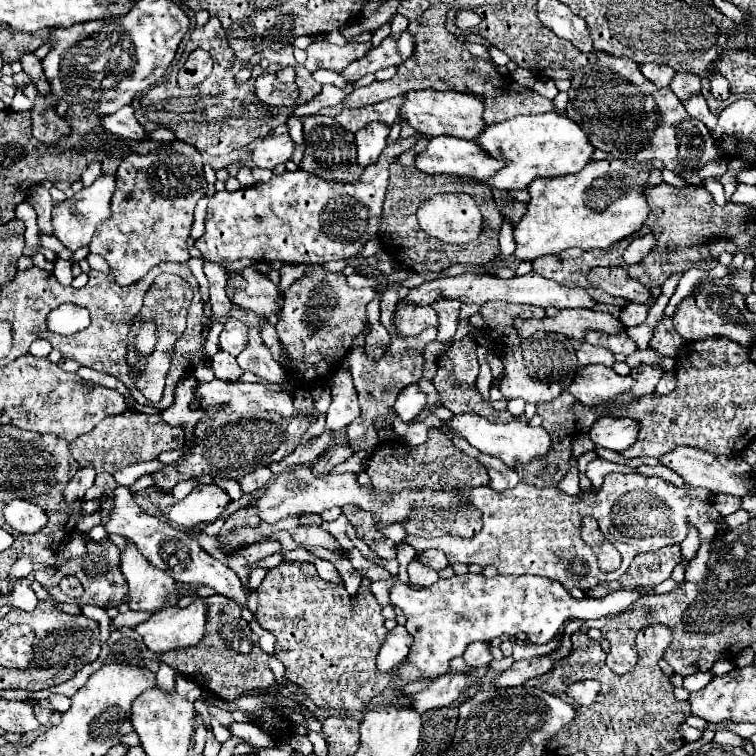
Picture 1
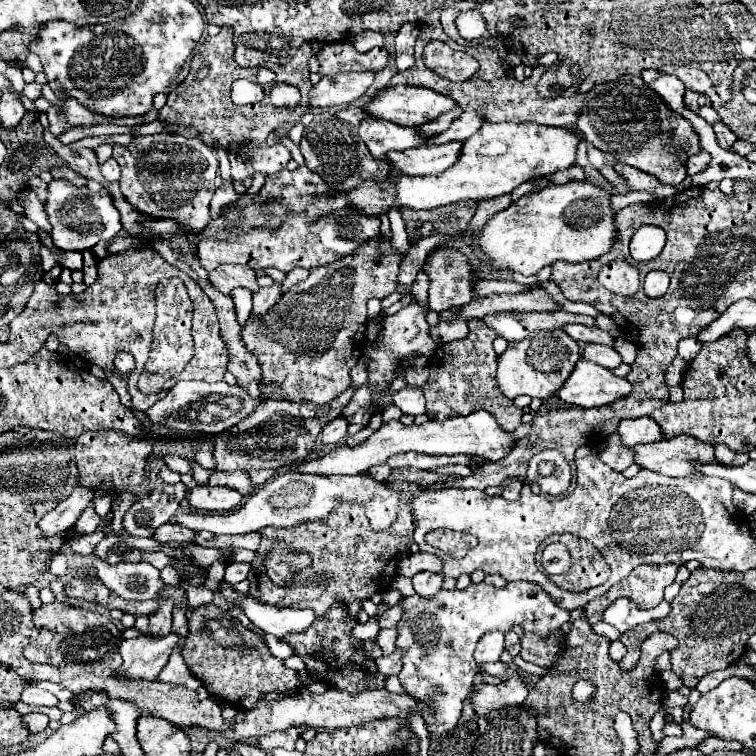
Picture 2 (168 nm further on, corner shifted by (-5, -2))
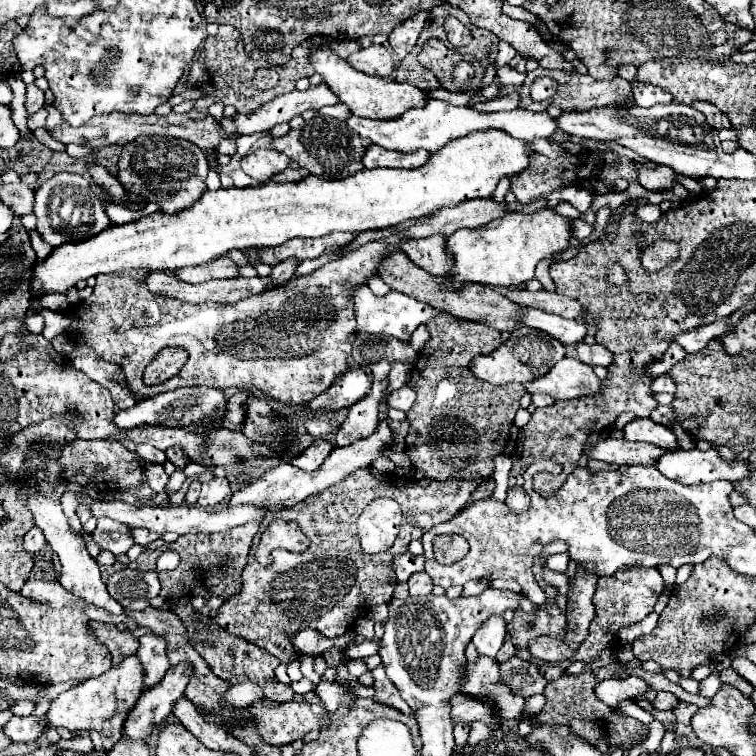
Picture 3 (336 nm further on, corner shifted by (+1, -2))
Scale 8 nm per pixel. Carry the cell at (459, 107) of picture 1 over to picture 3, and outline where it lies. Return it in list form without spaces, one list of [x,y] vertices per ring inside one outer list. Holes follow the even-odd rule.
[[[319,49],[317,53],[313,53],[311,63],[315,67],[317,73],[321,73],[323,81],[329,85],[329,89],[333,93],[339,95],[341,103],[345,103],[353,115],[357,117],[369,117],[369,119],[397,119],[401,117],[407,109],[413,107],[425,107],[425,103],[429,101],[427,91],[421,91],[409,83],[399,83],[387,77],[377,77],[377,75],[365,75],[361,71],[355,71],[353,67],[349,67],[349,63],[341,57],[337,57],[335,53],[331,53],[329,49]]]

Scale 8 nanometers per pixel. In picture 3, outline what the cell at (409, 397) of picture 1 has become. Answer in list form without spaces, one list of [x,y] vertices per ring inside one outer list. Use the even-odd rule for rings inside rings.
[[[407,385],[389,395],[389,407],[393,407],[393,409],[409,411],[413,407],[413,403],[415,403],[415,393]]]

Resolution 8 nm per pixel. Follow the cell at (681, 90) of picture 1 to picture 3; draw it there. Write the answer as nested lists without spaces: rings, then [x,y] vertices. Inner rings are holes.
[[[699,101],[699,103],[691,103],[693,109],[701,111],[705,117],[707,117],[707,123],[713,127],[713,129],[723,129],[723,127],[731,127],[729,125],[729,119],[725,113],[721,113],[715,105],[707,103],[707,101]]]

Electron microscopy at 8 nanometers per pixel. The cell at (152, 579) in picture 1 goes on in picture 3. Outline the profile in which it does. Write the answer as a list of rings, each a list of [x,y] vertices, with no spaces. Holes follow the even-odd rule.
[[[145,633],[143,637],[139,637],[137,657],[145,667],[145,689],[159,683],[165,671],[171,667],[167,657],[167,643],[157,633]]]

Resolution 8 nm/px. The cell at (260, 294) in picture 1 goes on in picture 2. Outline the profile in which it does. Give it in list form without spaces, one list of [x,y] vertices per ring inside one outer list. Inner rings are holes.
[[[223,265],[223,267],[217,267],[215,271],[211,271],[207,275],[209,283],[229,295],[235,287],[245,287],[249,291],[259,291],[259,285],[257,285],[257,275],[251,267],[239,267],[239,265]]]

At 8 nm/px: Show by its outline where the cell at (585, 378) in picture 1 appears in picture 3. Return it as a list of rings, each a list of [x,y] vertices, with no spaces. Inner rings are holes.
[[[561,359],[547,375],[525,383],[527,393],[547,393],[555,401],[559,399],[579,399],[601,391],[601,381],[593,369],[577,359]]]

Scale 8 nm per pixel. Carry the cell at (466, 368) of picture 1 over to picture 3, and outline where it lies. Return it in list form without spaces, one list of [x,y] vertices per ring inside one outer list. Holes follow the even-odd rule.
[[[441,313],[437,321],[427,323],[431,339],[425,343],[423,351],[419,353],[419,359],[409,375],[407,385],[417,393],[415,405],[407,411],[407,419],[411,423],[409,435],[405,437],[407,453],[415,467],[423,469],[429,479],[449,479],[449,477],[463,477],[463,479],[477,479],[477,477],[489,477],[493,475],[493,457],[501,455],[505,449],[505,443],[509,439],[509,429],[513,425],[515,413],[519,409],[519,399],[525,393],[525,387],[520,383],[508,383],[502,386],[485,383],[483,379],[477,379],[469,363],[477,355],[491,355],[501,345],[501,333],[497,333],[491,327],[455,319],[447,313]]]

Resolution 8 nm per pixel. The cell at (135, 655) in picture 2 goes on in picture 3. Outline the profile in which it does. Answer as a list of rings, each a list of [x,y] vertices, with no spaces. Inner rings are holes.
[[[129,655],[119,665],[113,665],[97,679],[87,679],[75,685],[73,689],[61,693],[57,699],[53,699],[47,711],[49,727],[65,727],[69,731],[95,729],[101,733],[103,745],[111,749],[115,741],[121,739],[121,727],[125,723],[125,715],[133,711],[139,695],[145,691],[143,681],[145,681],[145,669],[141,667],[141,661],[137,661],[137,655]]]

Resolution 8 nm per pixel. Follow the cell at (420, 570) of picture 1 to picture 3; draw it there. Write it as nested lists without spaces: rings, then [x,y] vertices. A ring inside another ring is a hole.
[[[421,571],[421,573],[413,573],[413,577],[409,577],[407,585],[409,585],[409,593],[411,593],[413,597],[429,595],[431,589],[433,589],[431,577],[429,577],[425,571]]]

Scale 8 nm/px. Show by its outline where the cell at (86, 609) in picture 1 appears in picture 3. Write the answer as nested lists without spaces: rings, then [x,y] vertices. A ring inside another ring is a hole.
[[[13,717],[9,723],[3,725],[3,731],[11,741],[35,741],[45,729],[45,717]]]

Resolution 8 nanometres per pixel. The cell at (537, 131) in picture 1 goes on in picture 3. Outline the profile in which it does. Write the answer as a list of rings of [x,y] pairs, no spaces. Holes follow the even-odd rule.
[[[489,129],[489,131],[473,131],[473,135],[465,135],[447,143],[441,151],[433,153],[429,163],[419,169],[363,169],[355,175],[341,179],[341,181],[327,181],[321,177],[307,175],[295,183],[259,183],[249,185],[245,189],[217,189],[205,191],[205,195],[191,207],[177,215],[167,215],[155,211],[151,215],[141,217],[139,221],[127,225],[111,225],[101,235],[95,235],[81,243],[65,243],[43,261],[35,265],[31,293],[45,295],[45,293],[65,293],[81,279],[95,277],[99,273],[113,273],[125,269],[153,269],[153,271],[177,271],[187,265],[203,265],[209,263],[231,249],[243,247],[275,247],[293,237],[323,237],[333,231],[349,231],[361,233],[367,229],[387,229],[395,227],[407,219],[417,219],[423,215],[431,215],[441,207],[455,207],[469,199],[487,199],[495,191],[495,185],[503,177],[517,177],[525,167],[529,167],[531,159],[531,143],[523,139],[513,139],[505,135],[505,131]]]

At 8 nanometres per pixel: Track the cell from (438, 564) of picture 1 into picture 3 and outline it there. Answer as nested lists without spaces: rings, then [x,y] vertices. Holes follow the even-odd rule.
[[[403,553],[403,555],[397,555],[393,559],[393,567],[395,567],[395,575],[399,581],[407,581],[413,573],[417,571],[423,571],[425,567],[425,557],[423,555],[413,555],[413,553]]]

